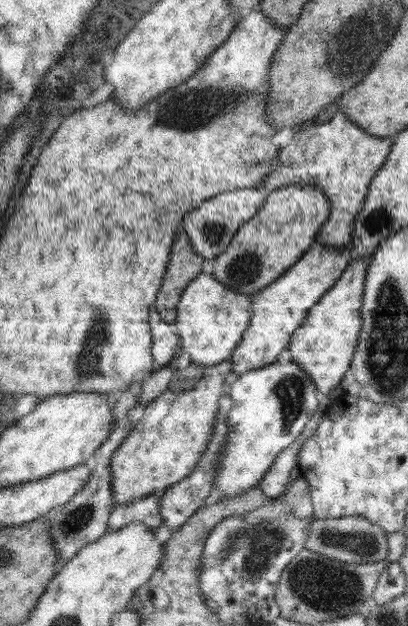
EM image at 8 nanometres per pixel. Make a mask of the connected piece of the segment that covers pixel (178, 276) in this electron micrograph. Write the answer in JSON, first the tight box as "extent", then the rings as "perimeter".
{"extent":[154,227,204,324],"perimeter":[[[179,227],[154,304],[154,308],[166,322],[174,324],[177,315],[176,305],[182,291],[201,273],[204,259],[194,252],[186,231]]]}

